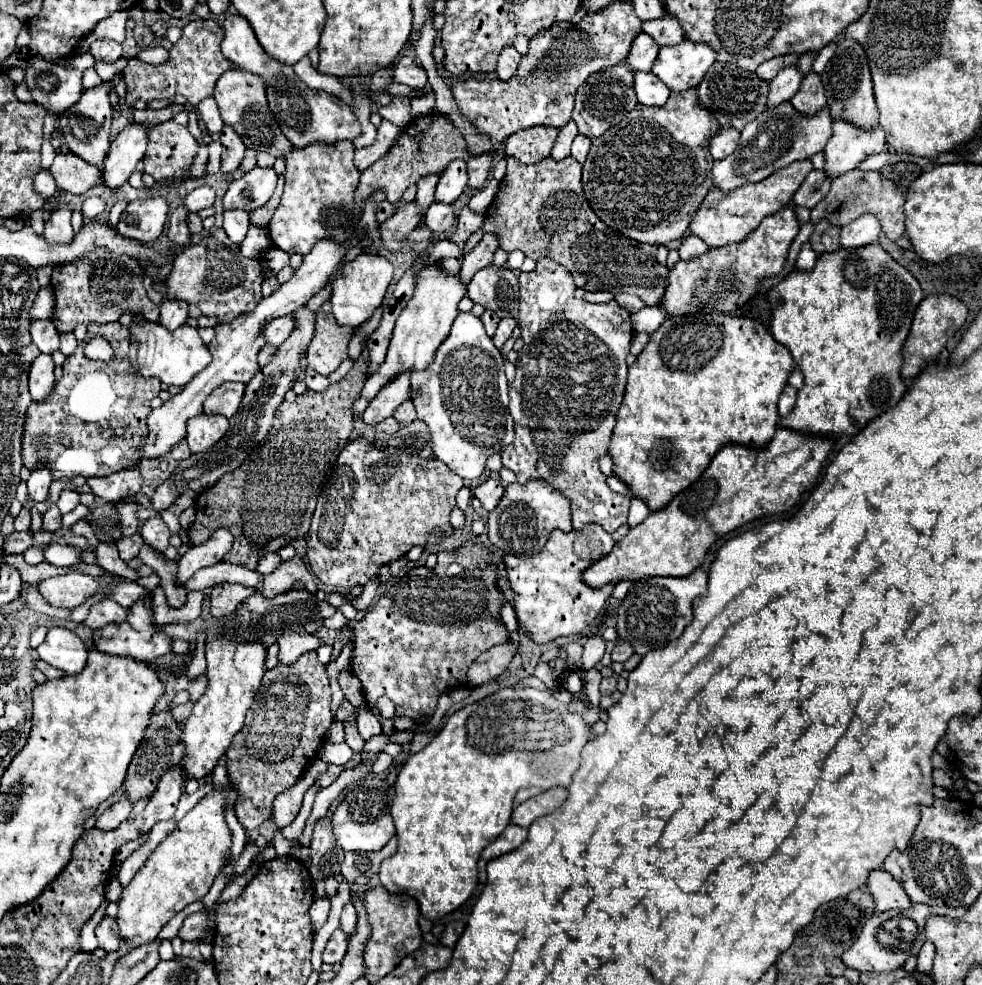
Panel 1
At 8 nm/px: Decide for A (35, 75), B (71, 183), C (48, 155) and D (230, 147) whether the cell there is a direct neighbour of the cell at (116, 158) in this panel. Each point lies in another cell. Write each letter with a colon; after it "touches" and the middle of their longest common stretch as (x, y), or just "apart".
A: apart
B: touches (102, 175)
C: apart
D: apart

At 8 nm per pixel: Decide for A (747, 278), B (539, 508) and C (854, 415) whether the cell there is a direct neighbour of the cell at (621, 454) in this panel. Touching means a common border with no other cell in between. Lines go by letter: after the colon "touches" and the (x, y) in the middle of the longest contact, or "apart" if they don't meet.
A: touches (701, 311)
B: apart
C: touches (782, 344)

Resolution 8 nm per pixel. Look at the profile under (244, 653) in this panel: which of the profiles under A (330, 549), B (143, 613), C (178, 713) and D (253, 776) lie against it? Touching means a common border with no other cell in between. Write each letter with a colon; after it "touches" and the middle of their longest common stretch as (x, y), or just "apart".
A: apart
B: touches (163, 632)
C: touches (190, 713)
D: touches (247, 711)

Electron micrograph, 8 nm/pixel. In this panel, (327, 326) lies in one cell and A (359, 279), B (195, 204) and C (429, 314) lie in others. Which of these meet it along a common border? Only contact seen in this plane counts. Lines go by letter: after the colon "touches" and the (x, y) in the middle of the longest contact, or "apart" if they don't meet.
A: touches (335, 317)
B: apart
C: apart

